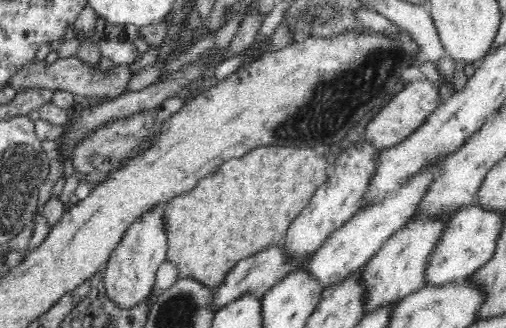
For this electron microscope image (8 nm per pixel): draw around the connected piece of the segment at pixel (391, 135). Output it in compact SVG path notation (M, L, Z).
M418 80L412 84L404 84L401 91L367 123L362 139L380 151L394 146L408 138L408 135L412 134L442 101L437 84L431 81Z

